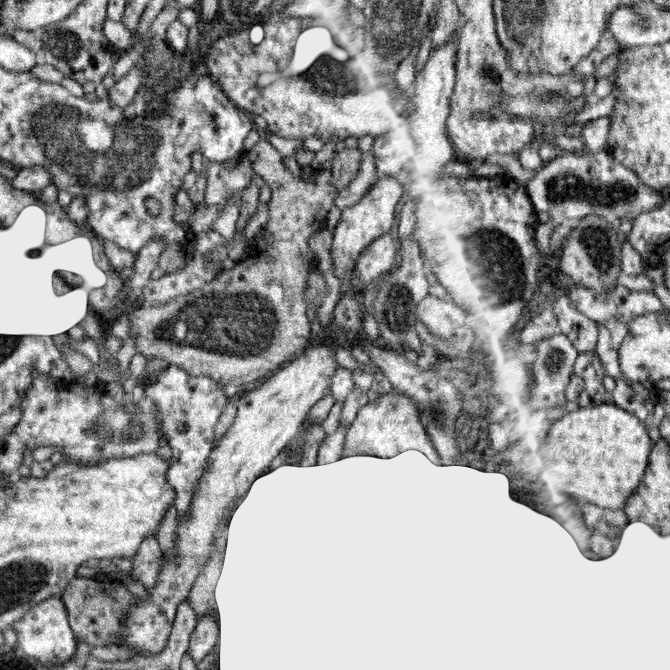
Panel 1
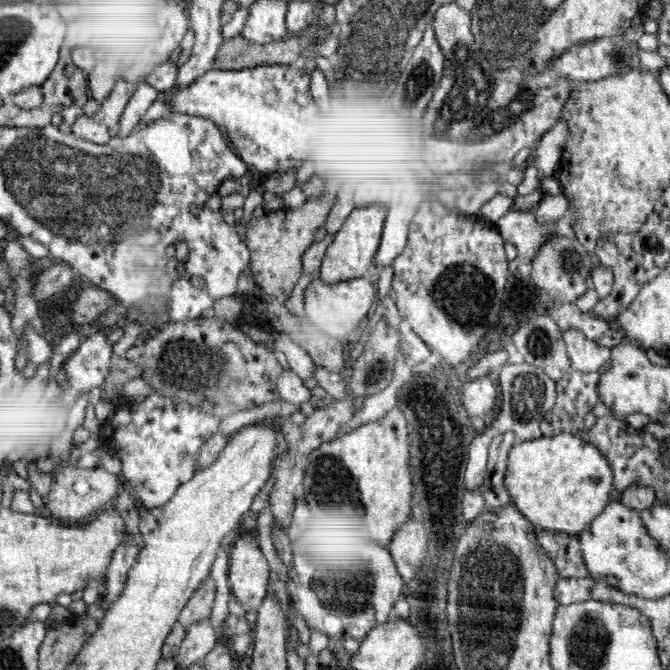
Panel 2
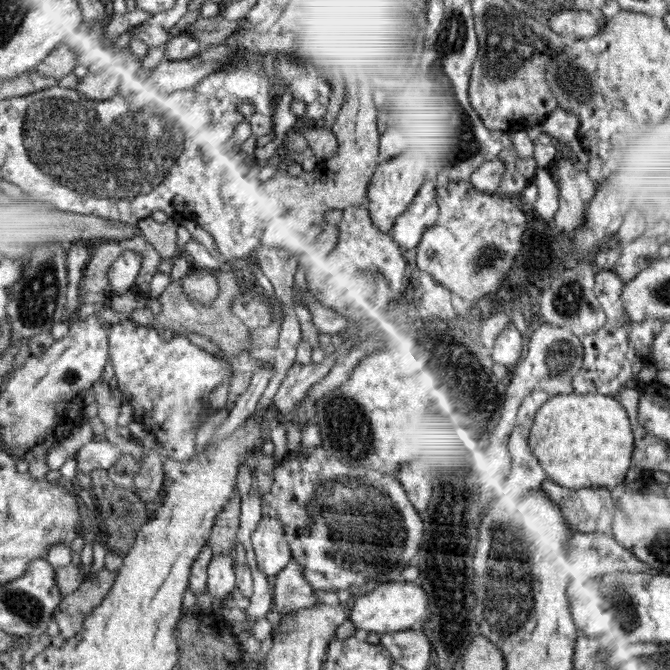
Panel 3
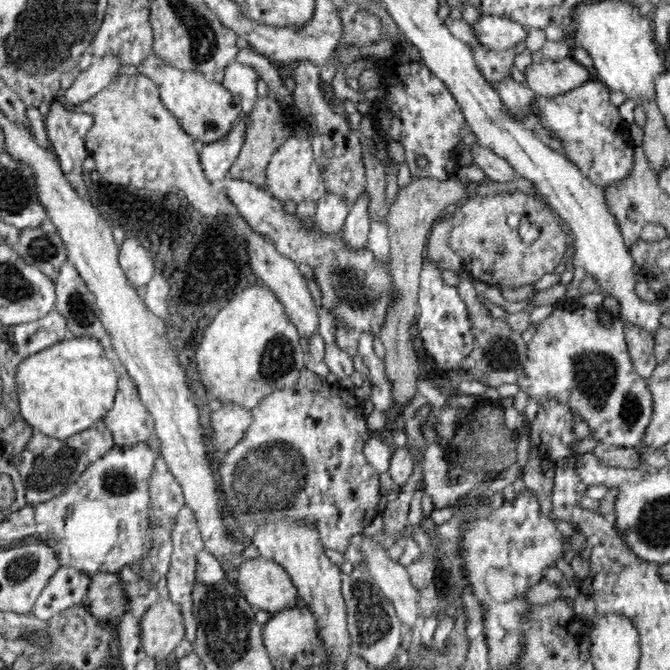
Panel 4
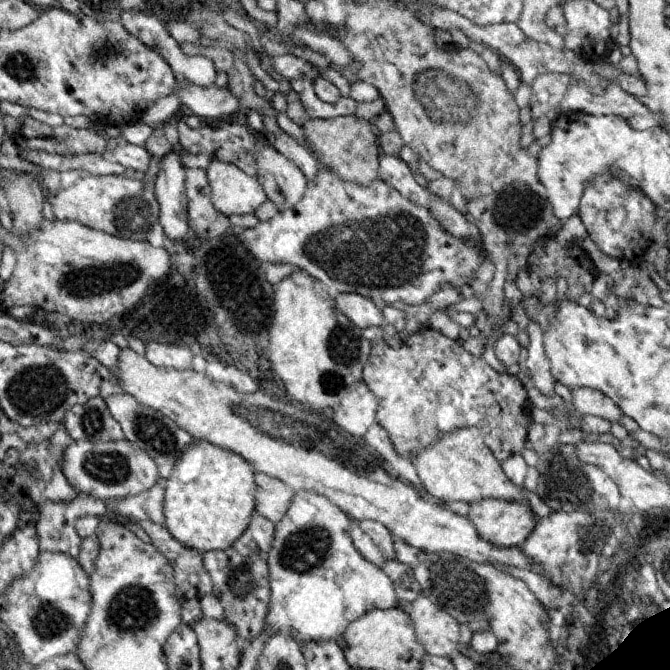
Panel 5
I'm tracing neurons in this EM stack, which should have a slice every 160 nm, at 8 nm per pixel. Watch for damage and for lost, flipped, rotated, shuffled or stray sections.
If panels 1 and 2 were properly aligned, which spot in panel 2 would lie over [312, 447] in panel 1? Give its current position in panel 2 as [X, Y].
[289, 494]

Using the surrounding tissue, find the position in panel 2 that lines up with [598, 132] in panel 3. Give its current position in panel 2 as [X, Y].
[570, 168]

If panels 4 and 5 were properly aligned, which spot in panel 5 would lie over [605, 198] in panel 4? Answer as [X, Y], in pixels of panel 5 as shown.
[500, 23]

